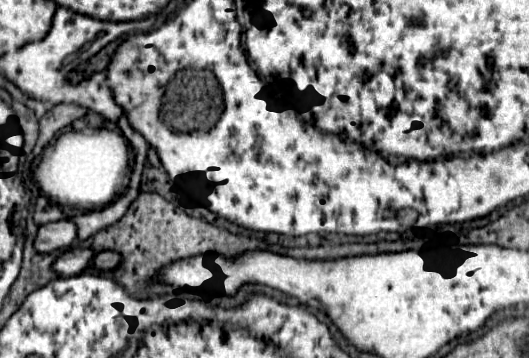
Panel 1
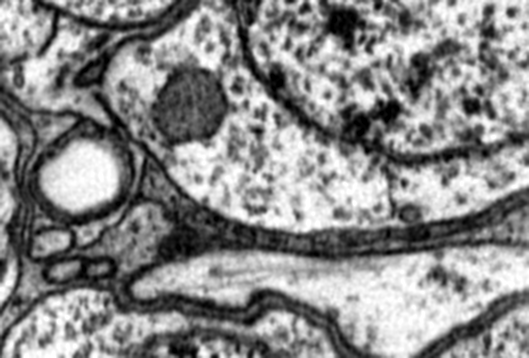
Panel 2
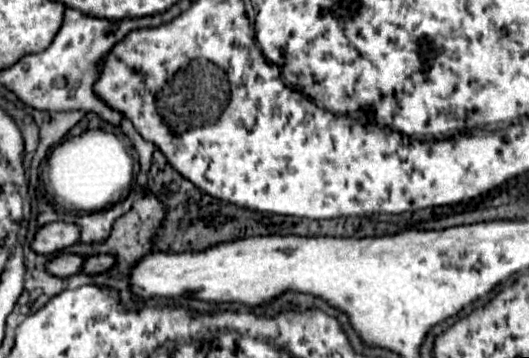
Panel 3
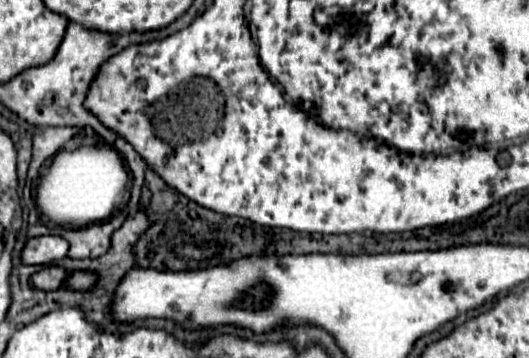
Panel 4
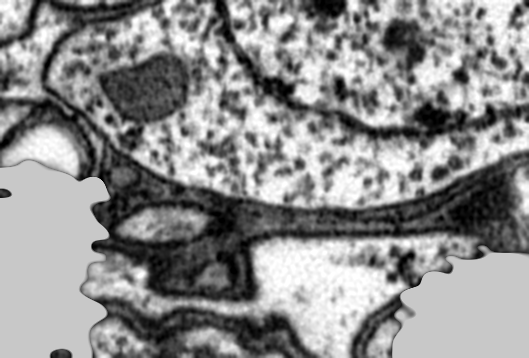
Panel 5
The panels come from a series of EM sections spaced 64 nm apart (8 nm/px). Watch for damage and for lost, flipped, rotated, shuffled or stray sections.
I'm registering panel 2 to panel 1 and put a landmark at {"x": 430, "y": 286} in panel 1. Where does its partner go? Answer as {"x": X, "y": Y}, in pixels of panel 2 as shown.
{"x": 436, "y": 285}

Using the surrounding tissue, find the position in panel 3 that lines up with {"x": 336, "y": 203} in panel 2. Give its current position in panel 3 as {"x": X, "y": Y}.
{"x": 348, "y": 187}

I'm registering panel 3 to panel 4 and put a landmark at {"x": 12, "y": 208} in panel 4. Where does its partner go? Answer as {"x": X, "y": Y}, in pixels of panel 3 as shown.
{"x": 13, "y": 196}

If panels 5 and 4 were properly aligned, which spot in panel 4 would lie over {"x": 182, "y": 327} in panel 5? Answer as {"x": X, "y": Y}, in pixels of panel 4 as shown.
{"x": 220, "y": 350}

